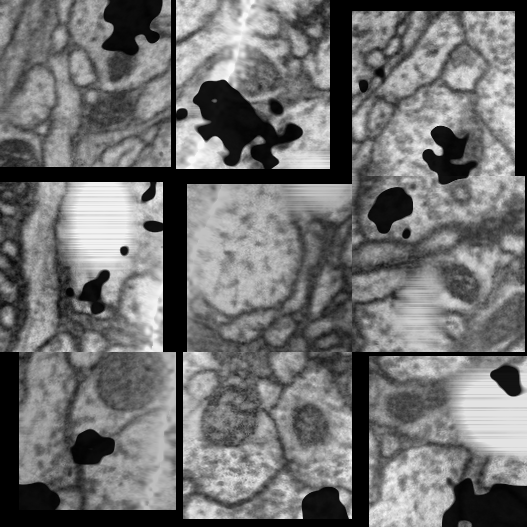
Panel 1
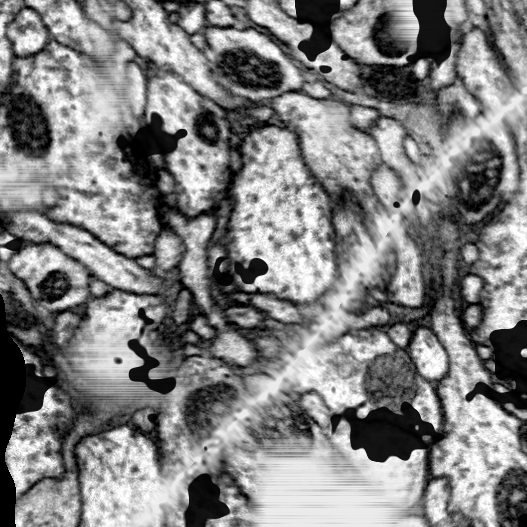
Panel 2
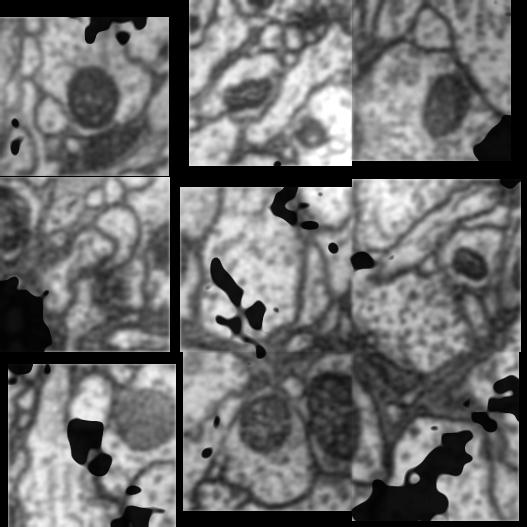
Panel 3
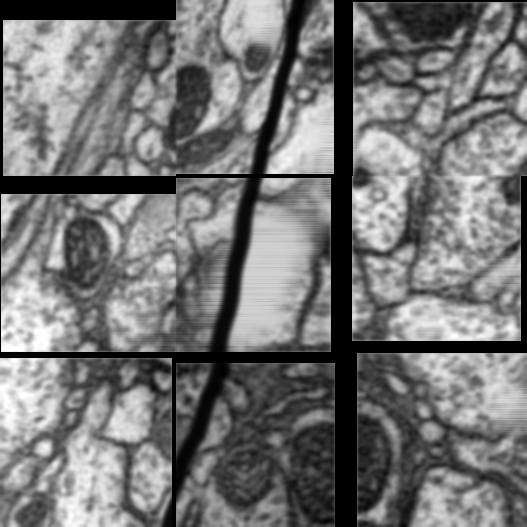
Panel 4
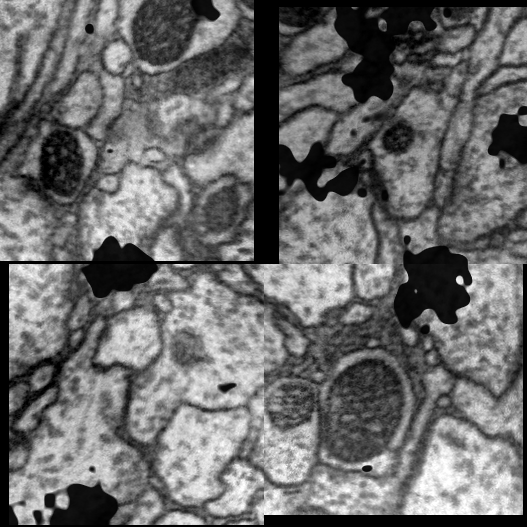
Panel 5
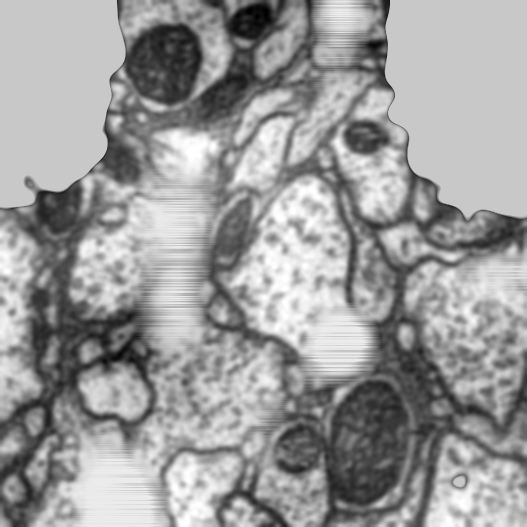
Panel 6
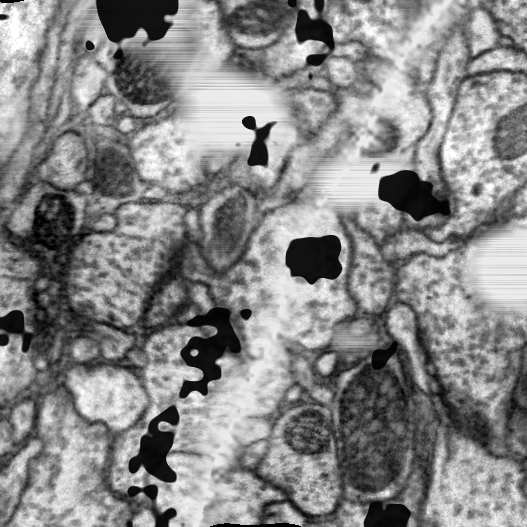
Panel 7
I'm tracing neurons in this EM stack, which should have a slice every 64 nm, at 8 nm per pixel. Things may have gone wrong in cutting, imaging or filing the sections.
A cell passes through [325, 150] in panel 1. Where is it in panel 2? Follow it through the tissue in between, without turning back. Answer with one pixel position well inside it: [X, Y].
[193, 134]

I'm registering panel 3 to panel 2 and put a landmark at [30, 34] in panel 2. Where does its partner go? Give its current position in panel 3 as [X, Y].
[428, 32]

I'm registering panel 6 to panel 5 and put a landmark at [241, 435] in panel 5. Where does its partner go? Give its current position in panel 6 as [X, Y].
[237, 473]

